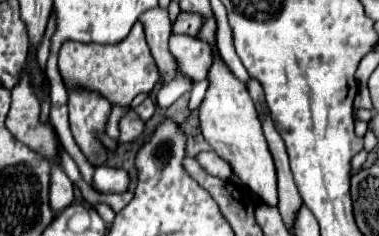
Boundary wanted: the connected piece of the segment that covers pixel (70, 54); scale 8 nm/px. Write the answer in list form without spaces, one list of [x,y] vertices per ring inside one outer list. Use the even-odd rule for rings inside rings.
[[[135,22],[127,38],[119,44],[79,44],[65,42],[59,52],[59,72],[67,90],[87,90],[97,92],[113,106],[129,106],[131,100],[141,92],[151,92],[159,80],[157,64],[147,48],[143,24]]]

